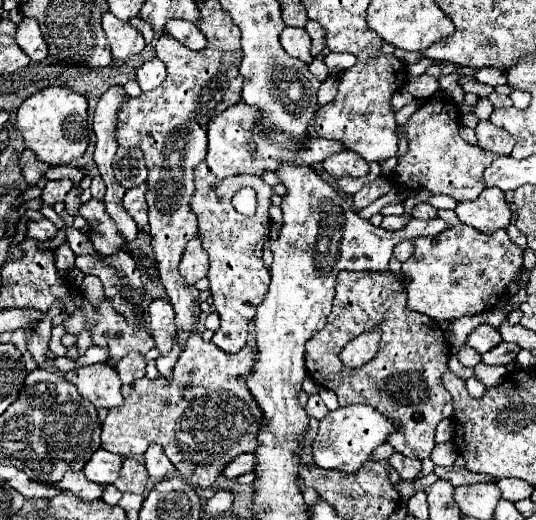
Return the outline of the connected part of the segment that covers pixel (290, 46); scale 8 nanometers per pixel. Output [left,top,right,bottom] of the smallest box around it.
[279,28,311,64]

